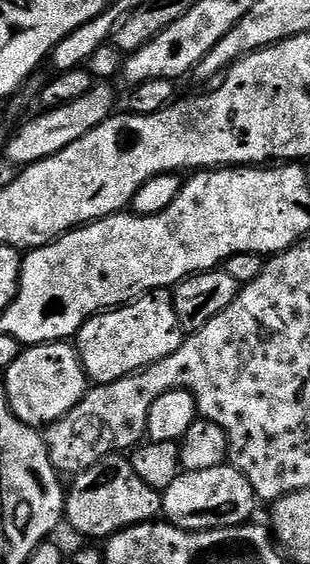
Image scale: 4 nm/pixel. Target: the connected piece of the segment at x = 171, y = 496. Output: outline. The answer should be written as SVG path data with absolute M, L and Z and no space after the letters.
M231 464L206 468L203 472L185 470L170 488L162 491L162 514L179 530L221 530L243 526L258 507L258 499L250 480Z

